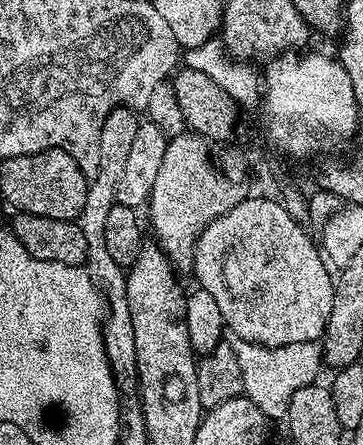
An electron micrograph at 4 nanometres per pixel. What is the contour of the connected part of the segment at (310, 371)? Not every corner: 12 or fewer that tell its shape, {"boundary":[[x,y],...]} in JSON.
{"boundary":[[238,341],[244,396],[284,419],[299,388],[323,370],[317,342],[266,349],[252,358]]}

